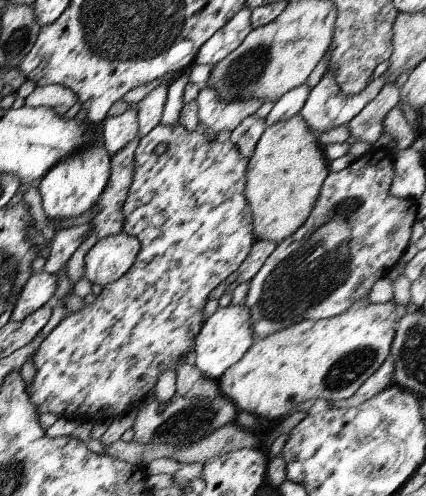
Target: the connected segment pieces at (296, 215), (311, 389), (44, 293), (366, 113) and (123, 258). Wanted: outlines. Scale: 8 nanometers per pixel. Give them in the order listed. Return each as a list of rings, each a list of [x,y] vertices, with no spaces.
[[[300,113],[267,126],[250,156],[244,191],[253,212],[255,240],[278,244],[294,234],[312,212],[329,174],[324,146]]]
[[[368,298],[354,301],[344,312],[327,319],[306,319],[284,330],[254,341],[242,358],[228,367],[219,378],[220,394],[226,396],[238,412],[250,412],[260,418],[280,419],[306,401],[350,398],[382,366],[391,351],[396,328],[396,307],[392,300],[371,303]]]
[[[44,272],[32,274],[25,286],[22,287],[22,292],[20,292],[12,311],[11,319],[21,321],[36,312],[50,300],[56,287],[56,276]]]
[[[396,81],[386,83],[378,96],[349,122],[351,135],[374,144],[384,133],[383,122],[388,112],[399,105],[400,95],[401,88]]]
[[[123,230],[101,238],[85,256],[85,276],[93,284],[108,286],[120,278],[140,252],[140,241]]]

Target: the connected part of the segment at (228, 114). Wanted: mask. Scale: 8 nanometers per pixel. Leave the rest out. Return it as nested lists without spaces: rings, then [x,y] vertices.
[[[204,85],[196,98],[198,104],[199,129],[206,128],[218,132],[228,128],[236,128],[251,114],[254,114],[265,100],[261,98],[249,98],[228,102],[220,99],[220,95],[212,85]]]

